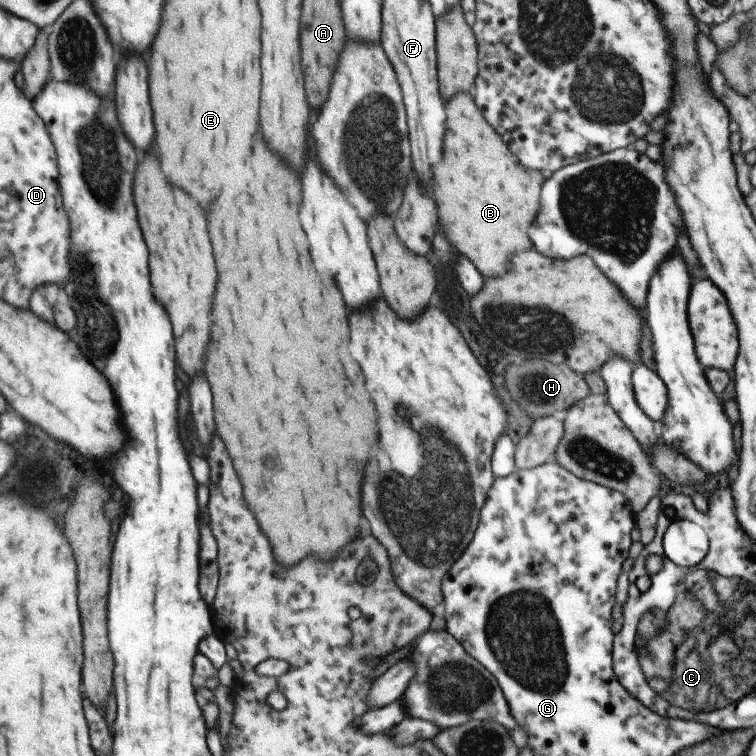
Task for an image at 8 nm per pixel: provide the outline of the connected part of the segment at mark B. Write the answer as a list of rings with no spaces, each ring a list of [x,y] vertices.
[[[463,91],[449,99],[446,108],[446,124],[449,132],[445,132],[445,156],[433,168],[431,192],[433,200],[437,200],[437,208],[441,208],[441,228],[449,232],[449,240],[457,244],[457,252],[473,260],[473,266],[481,276],[499,276],[509,270],[509,260],[513,252],[529,250],[531,242],[527,240],[527,226],[533,222],[538,212],[539,190],[543,175],[538,170],[522,165],[518,158],[509,152],[503,139],[492,125],[487,124],[481,111],[475,106],[472,92]]]

